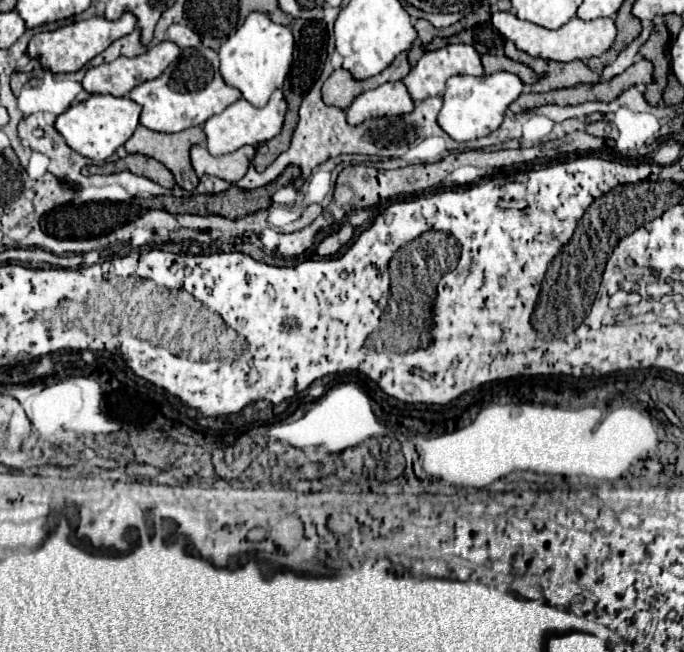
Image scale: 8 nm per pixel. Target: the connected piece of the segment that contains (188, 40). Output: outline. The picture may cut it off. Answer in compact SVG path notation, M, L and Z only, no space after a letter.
M172 24L168 28L166 38L172 40L174 44L178 44L180 48L190 48L190 46L198 46L200 44L198 34L194 30L190 30L188 26L184 26L184 24Z

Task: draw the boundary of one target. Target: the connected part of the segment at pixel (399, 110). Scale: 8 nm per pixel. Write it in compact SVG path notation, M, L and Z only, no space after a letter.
M386 82L378 88L366 90L356 96L346 110L346 120L356 126L366 118L380 118L380 116L398 116L408 114L414 110L414 102L404 86L404 82Z

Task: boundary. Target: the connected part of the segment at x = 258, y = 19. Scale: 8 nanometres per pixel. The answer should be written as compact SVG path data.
M254 12L236 30L236 34L230 36L218 50L220 74L226 80L226 84L238 88L252 106L262 108L268 104L272 92L276 88L282 88L292 66L292 52L294 52L294 36L290 28L274 24L262 12Z

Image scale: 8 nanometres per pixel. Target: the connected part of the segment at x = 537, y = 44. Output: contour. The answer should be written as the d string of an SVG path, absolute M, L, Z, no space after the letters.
M496 12L496 14L492 14L492 24L508 40L512 40L518 50L522 50L530 56L538 56L544 60L556 60L556 62L588 60L592 56L600 56L602 52L606 52L612 46L614 38L616 38L616 26L614 26L612 18L596 18L590 22L580 20L580 18L572 18L568 24L560 26L558 30L548 30L548 28L542 28L538 24L518 20L512 12Z

